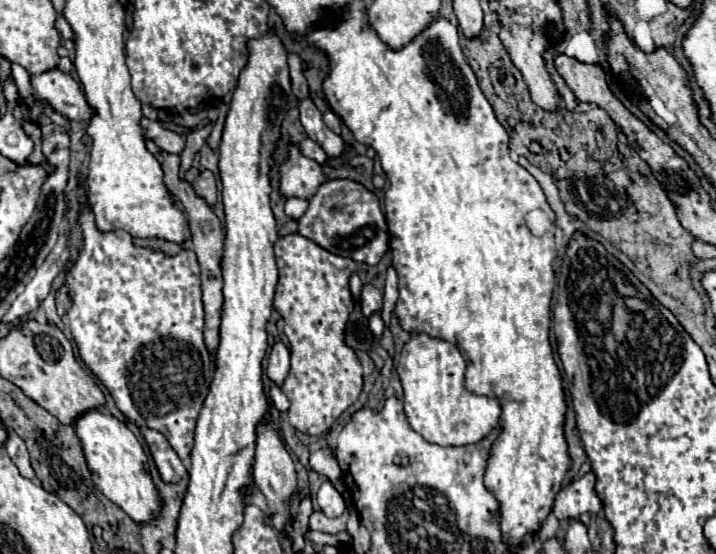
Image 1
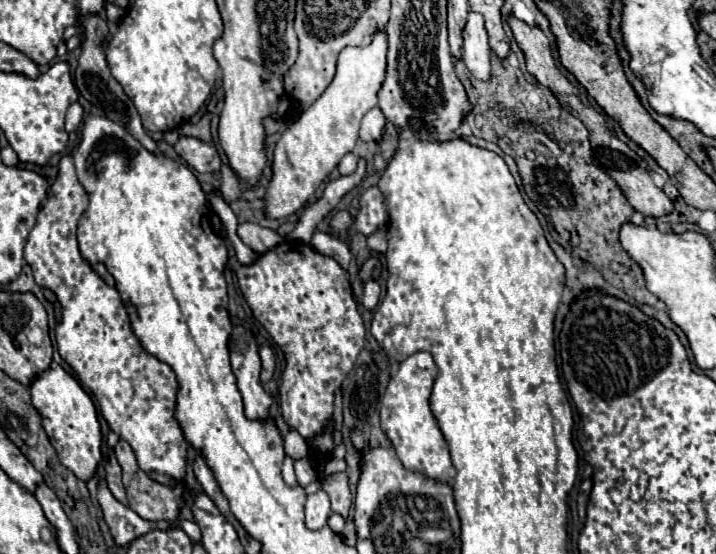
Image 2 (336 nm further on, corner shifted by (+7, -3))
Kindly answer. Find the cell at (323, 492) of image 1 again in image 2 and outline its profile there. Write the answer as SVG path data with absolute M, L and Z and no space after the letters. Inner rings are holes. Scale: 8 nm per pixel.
M319 490L311 496L307 496L305 502L305 524L311 530L319 530L327 524L327 518L331 514L331 506L329 506L329 496L325 490Z

